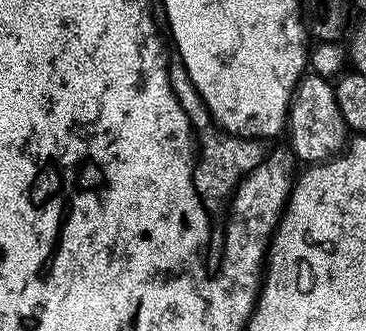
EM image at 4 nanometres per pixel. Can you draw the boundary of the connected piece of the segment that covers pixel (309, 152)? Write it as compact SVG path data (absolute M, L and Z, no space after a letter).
M310 72L301 77L296 86L295 94L292 96L291 106L288 108L288 122L286 130L288 133L288 145L292 154L304 164L323 163L331 159L333 155L339 155L347 145L348 127L343 119L337 104L333 83L321 75Z

